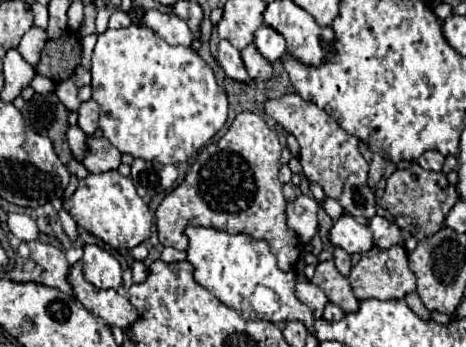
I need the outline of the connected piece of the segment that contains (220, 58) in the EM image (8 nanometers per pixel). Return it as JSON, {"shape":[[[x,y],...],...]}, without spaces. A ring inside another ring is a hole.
{"shape":[[[221,41],[219,43],[219,55],[217,55],[217,63],[223,67],[225,75],[237,83],[245,83],[251,85],[253,79],[247,75],[243,59],[239,55],[239,49],[235,49],[229,41]]]}

